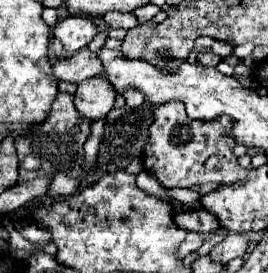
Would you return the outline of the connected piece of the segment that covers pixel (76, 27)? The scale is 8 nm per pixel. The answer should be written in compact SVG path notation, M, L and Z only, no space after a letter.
M67 17L55 25L53 35L63 43L65 51L79 51L97 35L97 25L87 17Z

